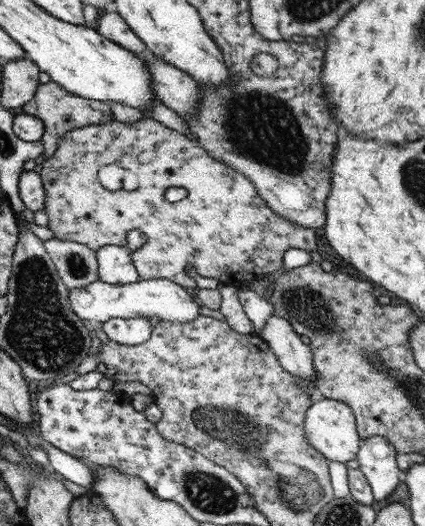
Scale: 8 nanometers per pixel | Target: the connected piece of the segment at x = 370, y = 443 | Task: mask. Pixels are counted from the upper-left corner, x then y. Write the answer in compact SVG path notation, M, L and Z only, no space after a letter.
M370 436L362 441L357 462L372 488L375 501L387 498L399 484L397 454L396 448L384 436Z

